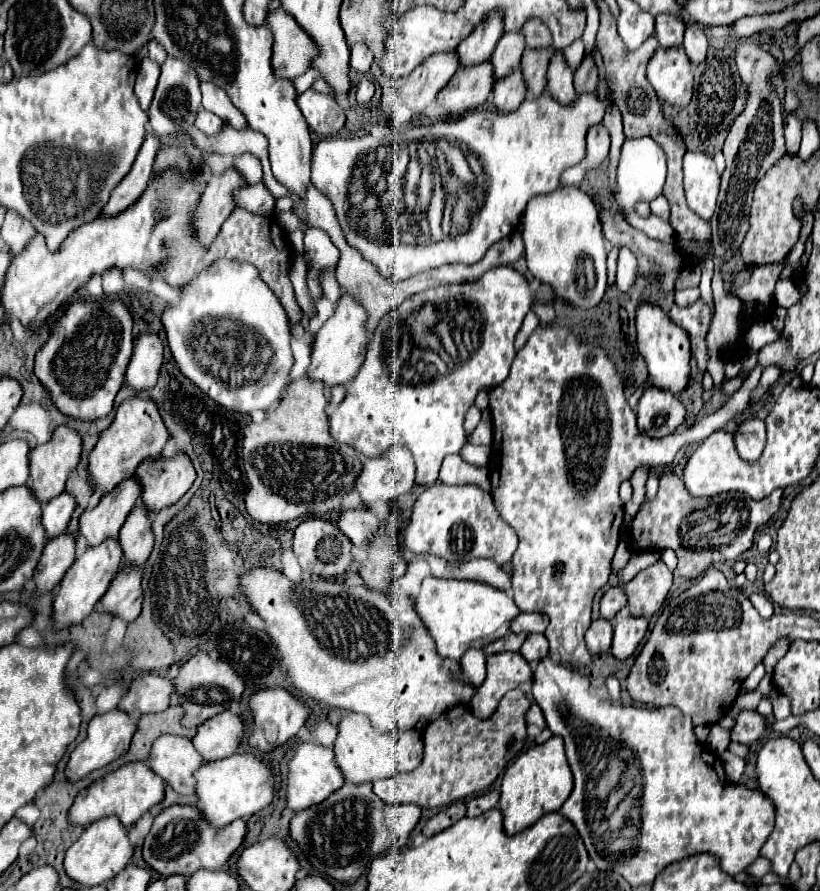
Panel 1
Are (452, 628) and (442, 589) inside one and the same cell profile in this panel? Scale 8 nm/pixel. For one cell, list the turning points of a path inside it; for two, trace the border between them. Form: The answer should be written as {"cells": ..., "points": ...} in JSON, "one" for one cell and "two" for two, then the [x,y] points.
{"cells":"one","points":[[449,609]]}

